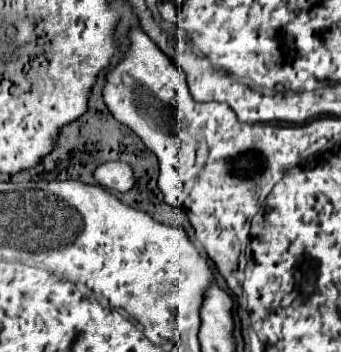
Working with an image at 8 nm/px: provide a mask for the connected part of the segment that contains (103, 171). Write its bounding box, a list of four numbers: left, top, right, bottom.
[94,161,134,191]

